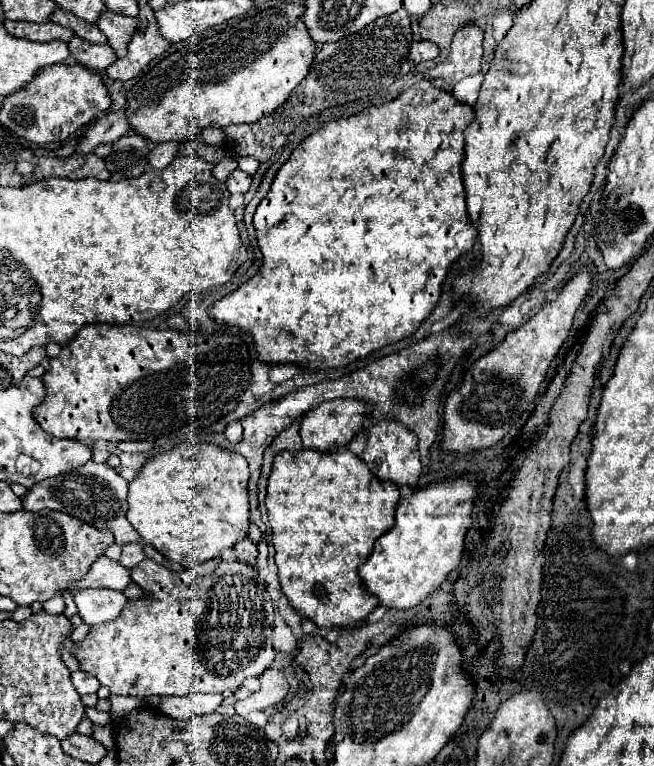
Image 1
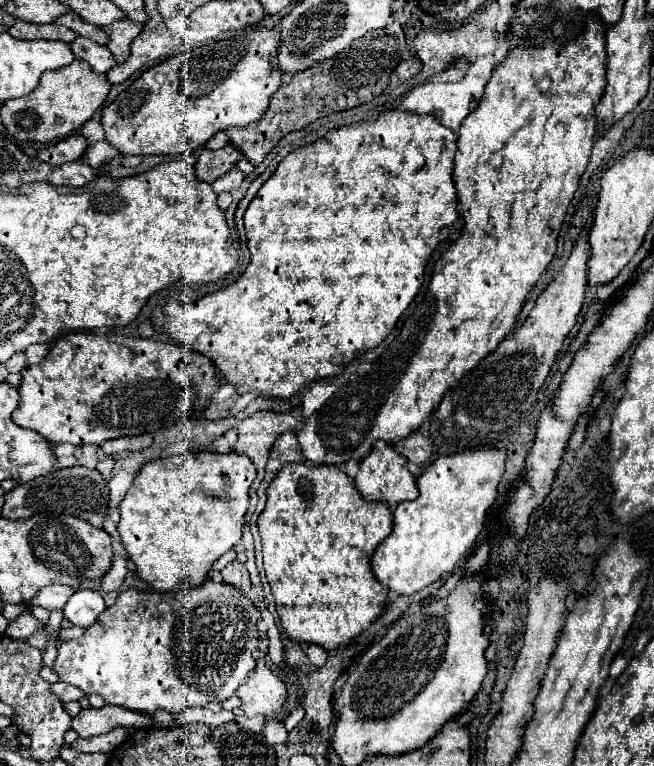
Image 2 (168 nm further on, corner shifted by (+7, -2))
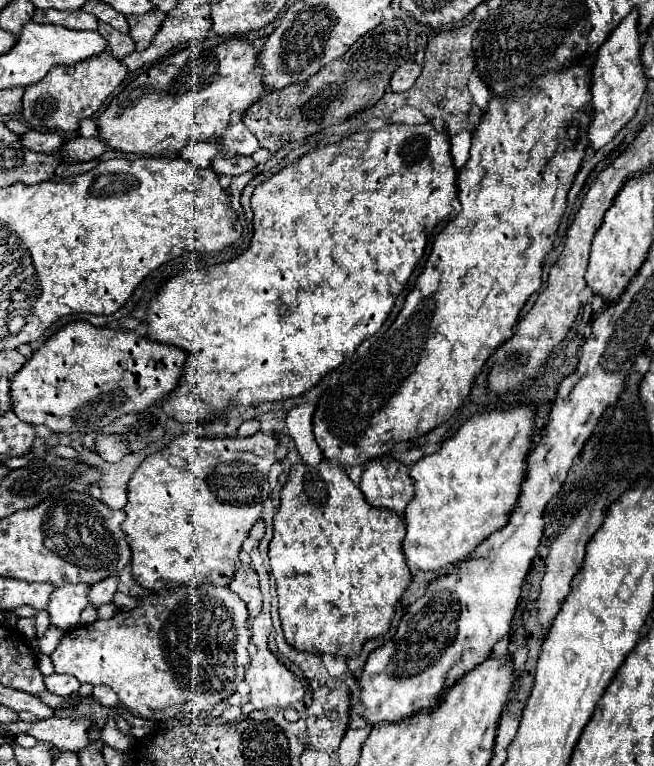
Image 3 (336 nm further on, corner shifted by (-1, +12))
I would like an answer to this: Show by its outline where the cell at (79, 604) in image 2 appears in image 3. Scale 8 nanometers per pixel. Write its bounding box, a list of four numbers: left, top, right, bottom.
[47,585,87,629]

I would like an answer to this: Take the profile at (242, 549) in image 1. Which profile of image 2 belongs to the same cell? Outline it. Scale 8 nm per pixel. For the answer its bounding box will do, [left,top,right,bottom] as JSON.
[223,561,251,593]

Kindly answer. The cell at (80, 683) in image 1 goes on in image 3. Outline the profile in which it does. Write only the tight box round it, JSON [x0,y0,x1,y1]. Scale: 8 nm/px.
[45,673,81,697]

